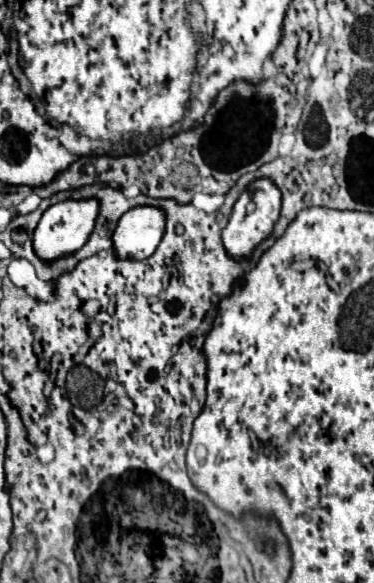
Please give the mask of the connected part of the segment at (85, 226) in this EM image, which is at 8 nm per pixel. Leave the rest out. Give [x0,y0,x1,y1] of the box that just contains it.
[33,198,99,260]

